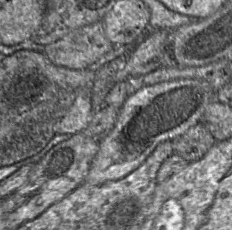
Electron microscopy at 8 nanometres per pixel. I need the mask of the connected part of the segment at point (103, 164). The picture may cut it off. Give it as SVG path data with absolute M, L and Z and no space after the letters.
M175 79L144 86L135 94L128 96L119 111L114 128L99 142L99 150L92 161L85 182L98 186L126 177L141 166L160 143L172 141L199 123L206 106L214 97L215 93L207 83L194 79Z

